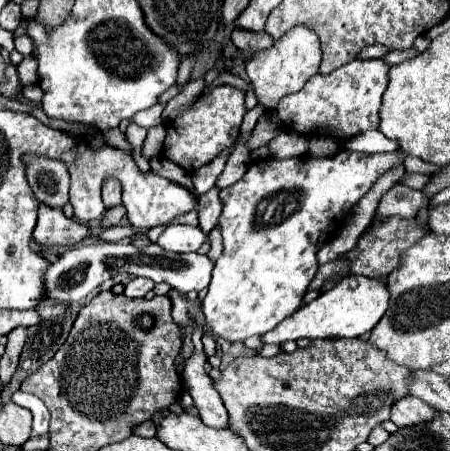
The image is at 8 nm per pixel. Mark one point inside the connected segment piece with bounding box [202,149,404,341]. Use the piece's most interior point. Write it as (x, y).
(274, 220)

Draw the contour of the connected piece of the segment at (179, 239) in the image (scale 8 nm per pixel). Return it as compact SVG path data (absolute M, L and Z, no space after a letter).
M170 225L158 239L164 251L190 253L198 251L208 241L208 235L198 225Z

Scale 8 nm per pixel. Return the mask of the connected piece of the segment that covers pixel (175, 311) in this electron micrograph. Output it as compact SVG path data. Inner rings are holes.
M172 289L168 293L168 297L172 299L172 317L174 317L174 321L178 325L182 325L182 323L186 325L186 321L190 321L190 317L188 317L188 301L184 301L176 289Z

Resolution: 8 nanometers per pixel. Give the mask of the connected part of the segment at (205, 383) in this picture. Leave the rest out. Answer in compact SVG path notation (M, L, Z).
M194 325L194 355L186 361L182 379L186 381L186 391L192 395L196 409L200 411L200 419L214 429L226 429L228 427L228 413L226 407L212 387L212 379L204 371L206 353L202 347L202 331Z

